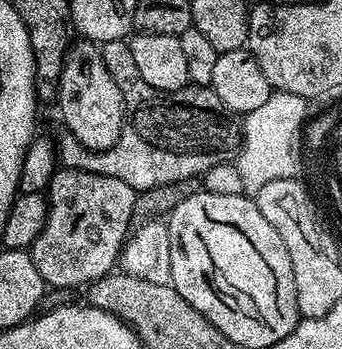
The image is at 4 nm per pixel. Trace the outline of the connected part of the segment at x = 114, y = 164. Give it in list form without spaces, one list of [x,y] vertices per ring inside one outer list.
[[[126,40],[108,42],[101,45],[101,50],[108,74],[112,74],[120,86],[122,104],[126,108],[122,132],[113,145],[101,149],[99,156],[66,156],[61,167],[120,178],[120,182],[128,182],[135,193],[140,193],[152,186],[201,177],[212,166],[237,157],[242,147],[242,128],[234,121],[237,120],[235,113],[226,109],[210,87],[187,86],[184,112],[179,96],[171,97],[140,78],[140,70],[136,70],[136,62],[132,62],[132,50]]]

